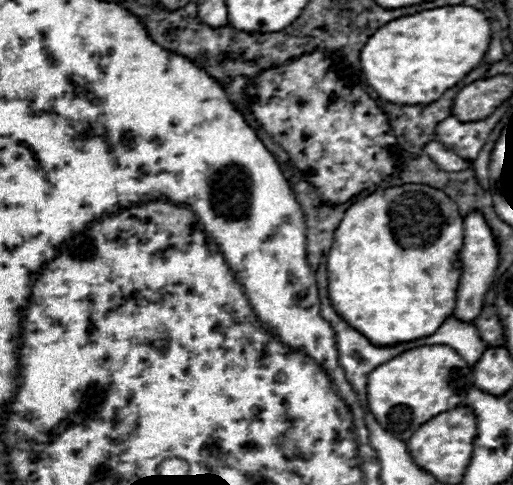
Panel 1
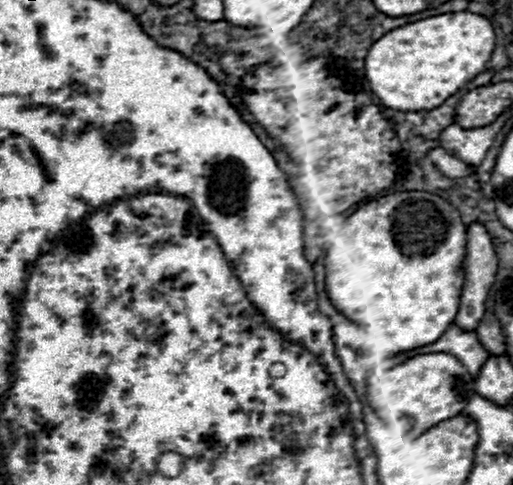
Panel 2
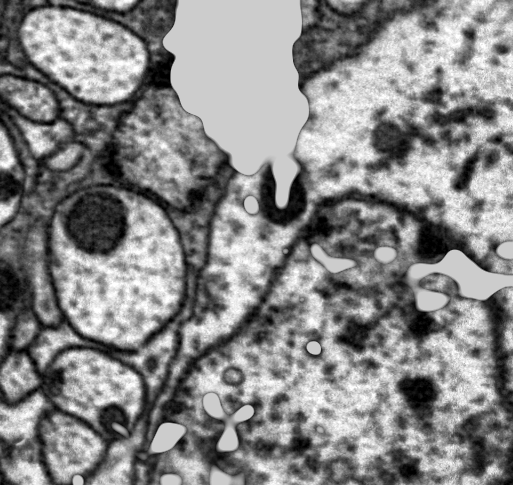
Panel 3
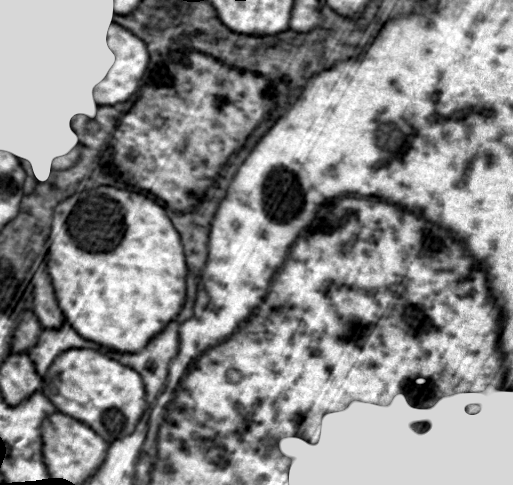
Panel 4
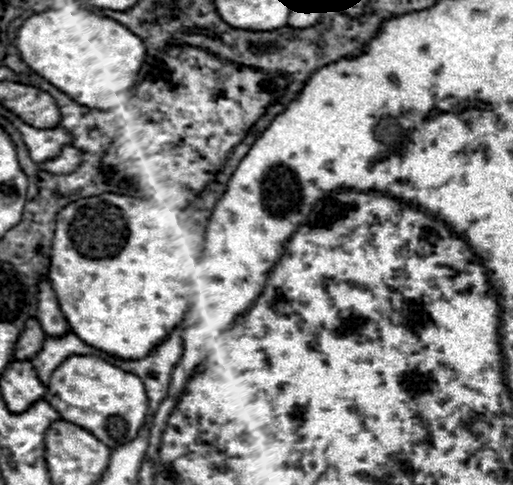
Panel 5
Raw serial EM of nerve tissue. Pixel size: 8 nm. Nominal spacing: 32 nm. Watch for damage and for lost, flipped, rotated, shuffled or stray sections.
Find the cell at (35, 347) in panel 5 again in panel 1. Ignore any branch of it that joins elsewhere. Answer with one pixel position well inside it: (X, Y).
(488, 326)

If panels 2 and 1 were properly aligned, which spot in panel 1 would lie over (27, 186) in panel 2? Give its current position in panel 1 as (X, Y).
(30, 192)

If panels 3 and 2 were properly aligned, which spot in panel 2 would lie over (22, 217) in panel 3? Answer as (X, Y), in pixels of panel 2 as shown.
(493, 223)

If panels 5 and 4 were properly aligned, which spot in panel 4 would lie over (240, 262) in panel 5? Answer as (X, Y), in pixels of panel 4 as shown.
(243, 267)

